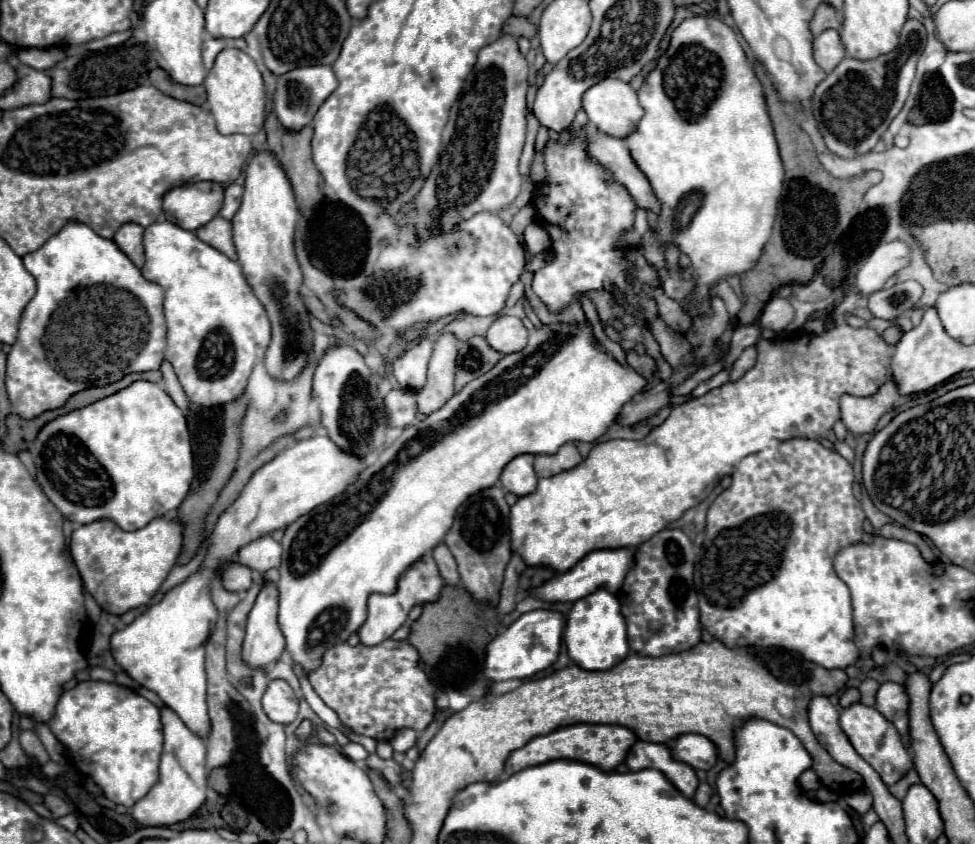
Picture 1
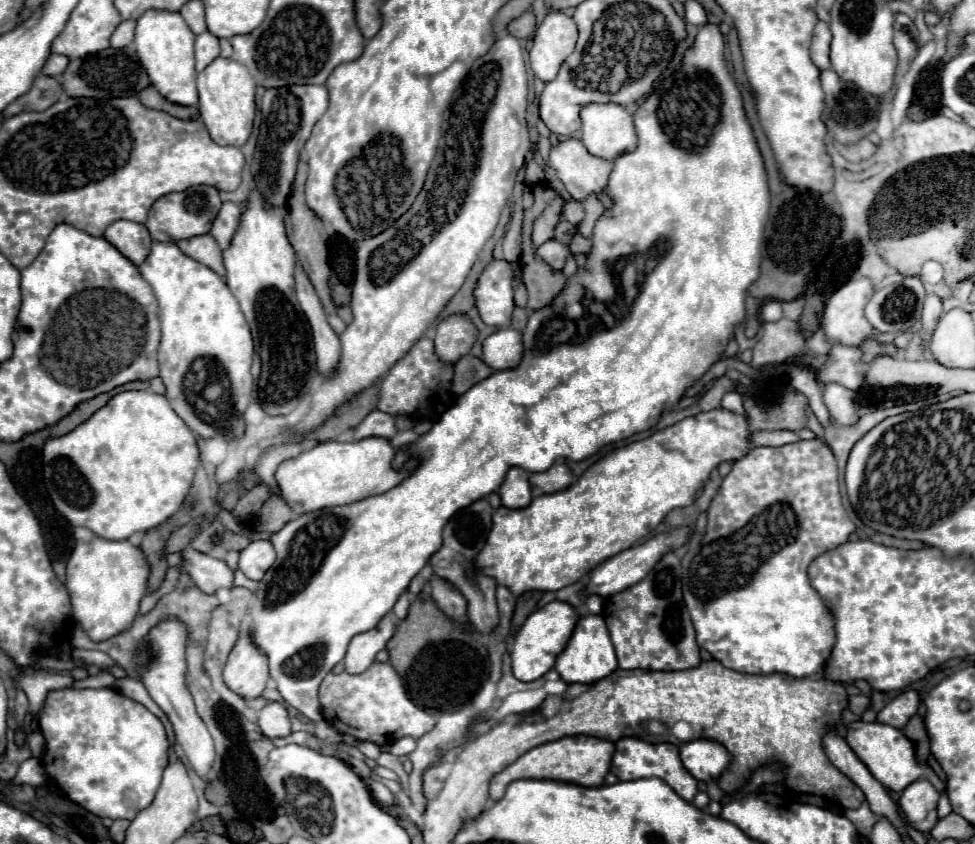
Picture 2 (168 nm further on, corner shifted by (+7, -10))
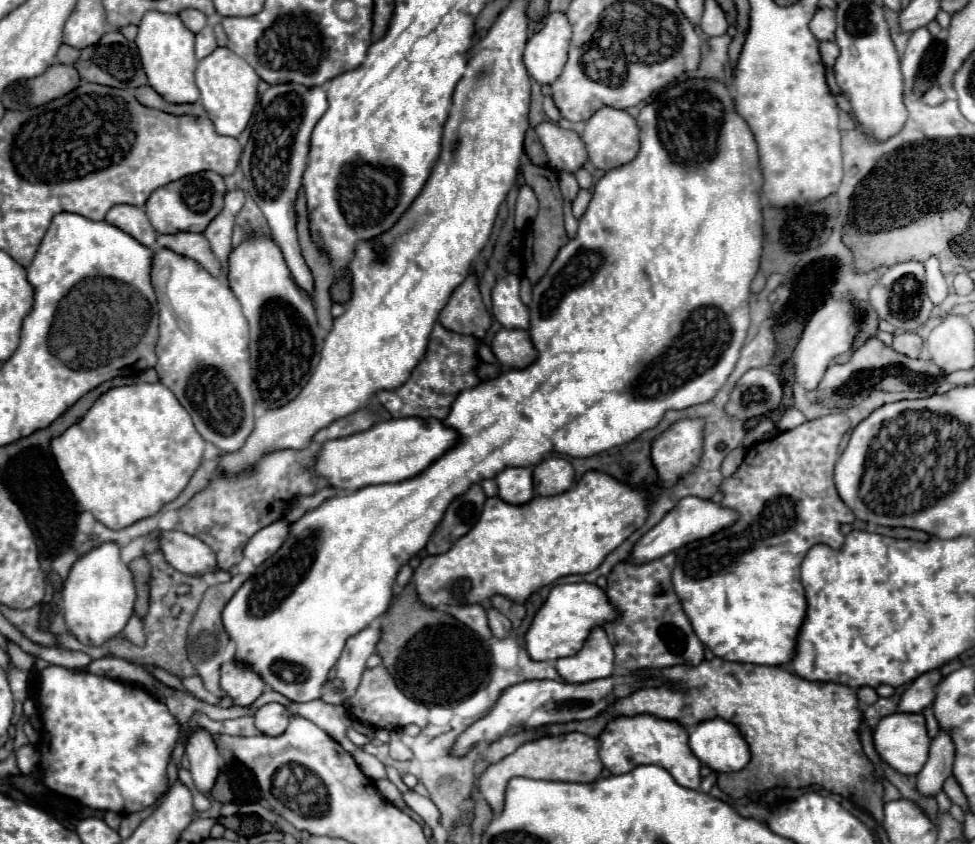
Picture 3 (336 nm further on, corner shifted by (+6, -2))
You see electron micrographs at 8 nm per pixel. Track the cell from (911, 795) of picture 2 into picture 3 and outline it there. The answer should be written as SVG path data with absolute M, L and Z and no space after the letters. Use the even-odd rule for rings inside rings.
M939 731L939 735L931 741L929 759L925 767L917 773L917 791L923 797L935 797L941 791L943 781L951 777L953 755L953 741L945 731Z

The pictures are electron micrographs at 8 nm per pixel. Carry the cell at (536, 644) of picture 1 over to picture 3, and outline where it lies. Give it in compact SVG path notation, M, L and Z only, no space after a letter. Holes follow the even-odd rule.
M593 583L555 585L547 601L535 613L533 623L525 635L527 655L533 661L555 661L559 657L575 655L581 649L581 643L585 643L585 635L589 635L589 631L597 627L597 623L603 625L609 619L613 619L613 607L609 607L605 591L601 591L597 585Z

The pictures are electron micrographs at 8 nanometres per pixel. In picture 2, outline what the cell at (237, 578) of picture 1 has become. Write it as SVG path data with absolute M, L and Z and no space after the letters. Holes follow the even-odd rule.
M186 547L182 551L182 569L190 575L194 585L204 593L214 593L220 587L234 585L232 583L234 573L224 561L214 559L208 553L200 553L192 547Z

